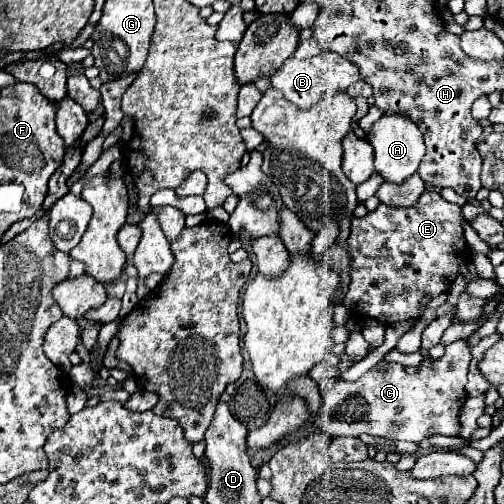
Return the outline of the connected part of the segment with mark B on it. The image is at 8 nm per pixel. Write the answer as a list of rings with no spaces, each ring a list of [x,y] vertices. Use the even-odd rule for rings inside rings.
[[[322,52],[318,56],[312,56],[308,60],[298,60],[294,56],[290,56],[272,76],[270,82],[276,90],[280,90],[284,94],[286,100],[290,100],[292,104],[300,106],[300,108],[310,108],[312,104],[318,102],[318,98],[322,94],[334,94],[334,92],[344,92],[350,84],[354,84],[360,78],[358,68],[342,58],[336,52]]]

